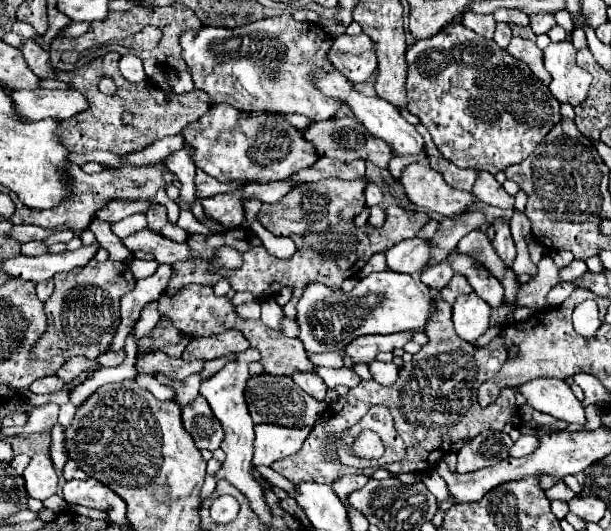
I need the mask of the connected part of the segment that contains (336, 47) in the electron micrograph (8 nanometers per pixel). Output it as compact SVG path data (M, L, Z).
M361 33L357 37L341 35L333 39L329 49L329 63L341 71L351 83L367 81L375 75L377 55L373 51L373 41Z

